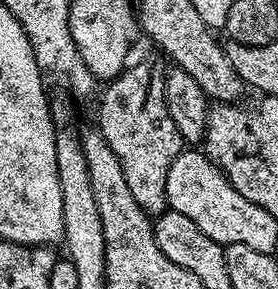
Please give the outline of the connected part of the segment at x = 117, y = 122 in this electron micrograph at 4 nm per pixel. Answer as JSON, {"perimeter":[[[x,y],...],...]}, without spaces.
{"perimeter":[[[148,62],[129,65],[120,77],[107,83],[108,88],[100,100],[100,135],[110,148],[114,148],[114,156],[118,156],[118,164],[122,164],[130,193],[149,216],[162,214],[168,209],[166,174],[186,146],[166,108],[165,77],[165,67],[151,66]]]}

